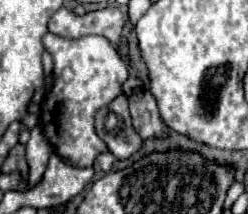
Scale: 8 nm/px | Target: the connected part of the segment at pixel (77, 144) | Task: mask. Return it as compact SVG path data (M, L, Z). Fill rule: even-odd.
M49 32L45 34L43 44L53 54L55 60L53 68L55 82L51 92L45 96L41 104L41 116L39 116L41 128L51 144L57 144L59 134L57 154L65 158L65 162L79 168L91 166L95 156L107 150L103 140L95 134L93 116L101 106L109 104L117 94L121 94L121 82L129 78L127 66L117 54L117 50L103 36L85 36L79 40L67 40Z

